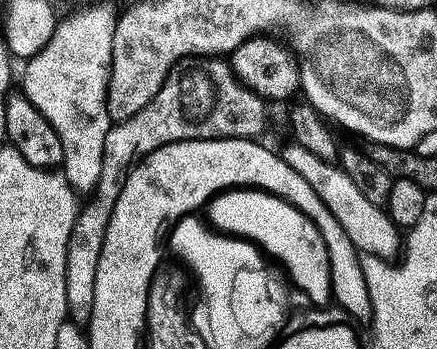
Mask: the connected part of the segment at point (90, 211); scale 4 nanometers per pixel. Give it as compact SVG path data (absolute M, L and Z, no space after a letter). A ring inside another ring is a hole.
M193 58L182 63L165 81L155 98L139 114L114 123L105 136L103 172L97 191L92 193L89 205L84 205L77 217L77 224L69 239L67 250L67 302L74 324L88 325L93 316L95 282L99 278L99 262L103 258L103 246L109 223L119 194L125 185L125 177L141 161L172 144L192 140L257 140L269 124L266 101L256 92L245 87L236 72L221 58ZM77 287L85 288L85 300L77 293Z

